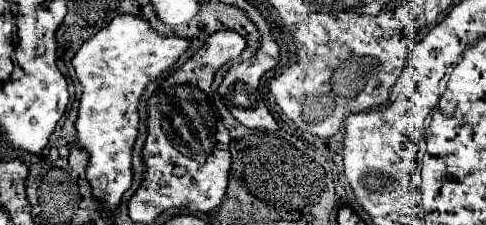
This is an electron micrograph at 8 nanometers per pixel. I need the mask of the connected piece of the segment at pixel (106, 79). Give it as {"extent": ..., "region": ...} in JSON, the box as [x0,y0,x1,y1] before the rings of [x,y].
{"extent":[72,16,188,208],"region":[[[116,16],[112,24],[92,36],[76,52],[72,64],[82,84],[80,112],[76,120],[78,146],[90,152],[88,182],[100,188],[104,208],[116,208],[132,184],[132,146],[138,136],[138,100],[144,86],[170,68],[186,50],[188,42],[176,36],[160,36],[140,16]]]}

